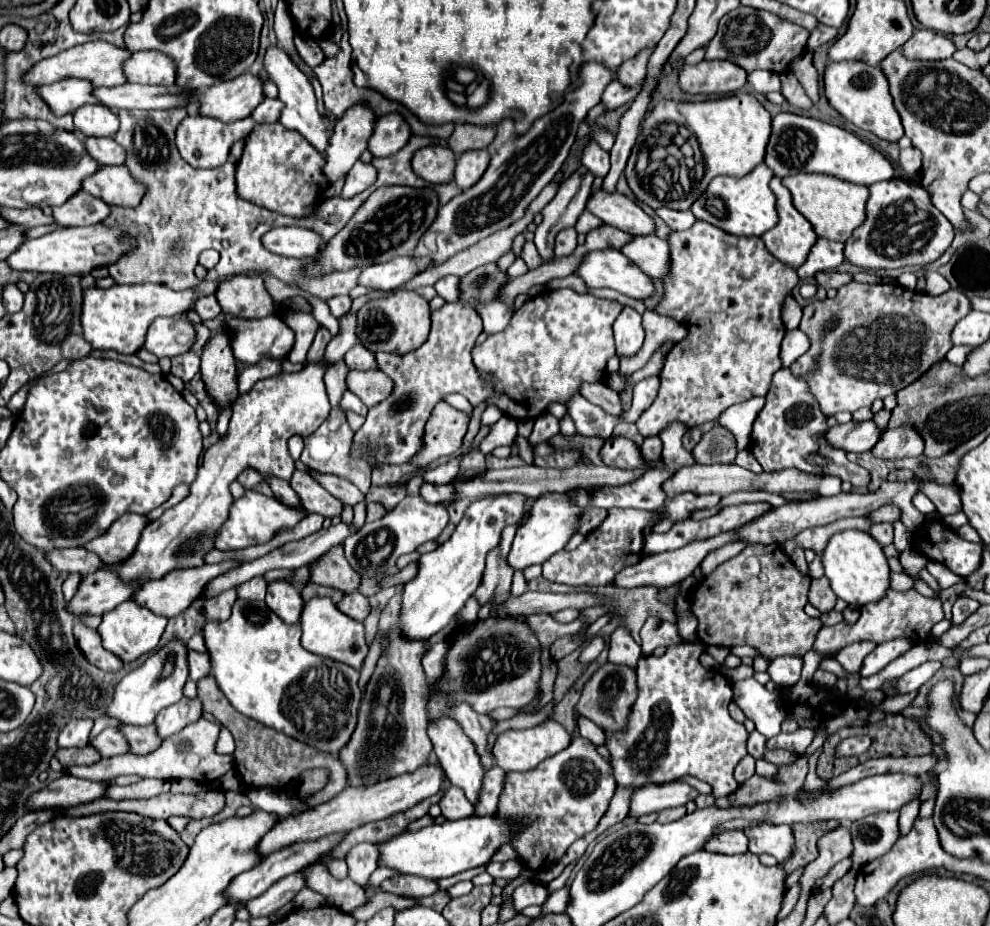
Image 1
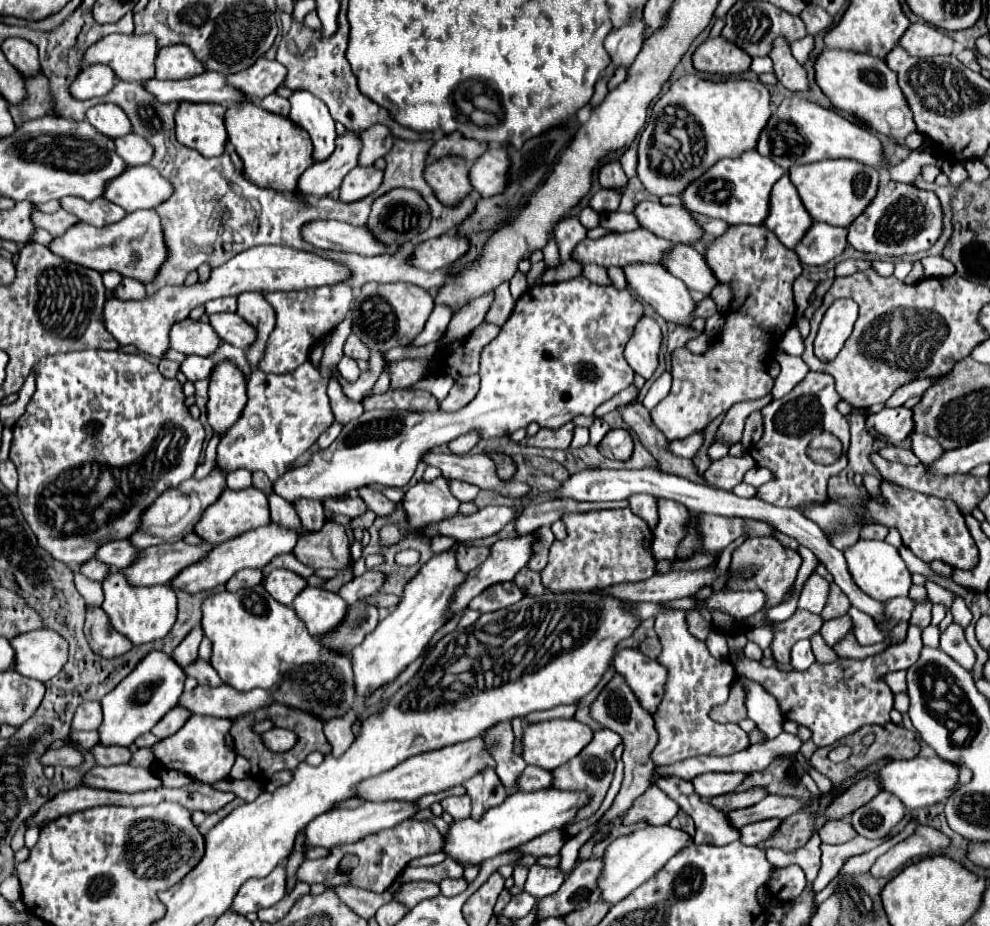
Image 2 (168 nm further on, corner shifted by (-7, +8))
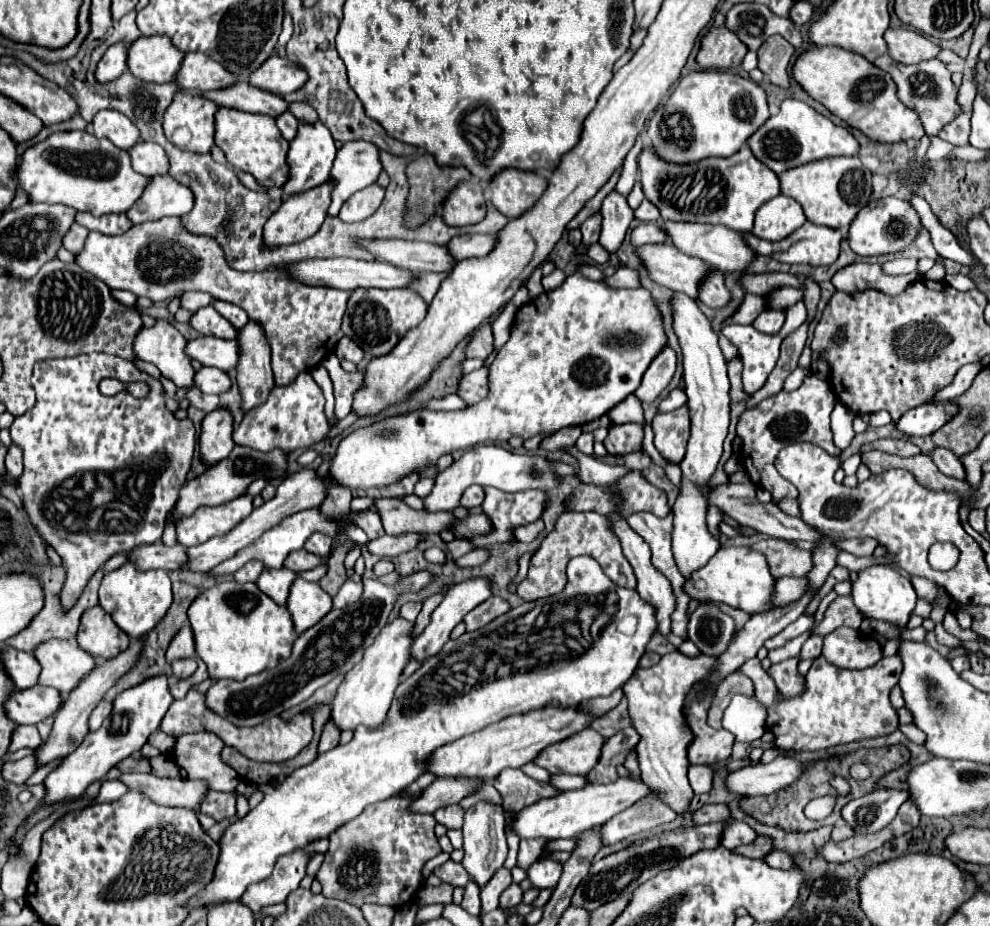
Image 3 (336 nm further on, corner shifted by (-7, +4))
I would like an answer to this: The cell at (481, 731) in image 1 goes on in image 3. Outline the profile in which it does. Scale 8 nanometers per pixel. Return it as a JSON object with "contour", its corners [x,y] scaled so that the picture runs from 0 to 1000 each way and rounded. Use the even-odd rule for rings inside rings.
{"contour":[[[508,833],[500,839],[498,848],[506,856],[508,874],[512,876],[528,874],[528,869],[536,869],[544,861],[559,861],[561,856],[565,856],[553,846],[544,846],[532,839],[528,833]]]}

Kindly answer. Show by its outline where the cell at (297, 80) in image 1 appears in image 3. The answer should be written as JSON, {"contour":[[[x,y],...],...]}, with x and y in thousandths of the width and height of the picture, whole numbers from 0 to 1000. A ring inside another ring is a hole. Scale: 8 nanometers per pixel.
{"contour":[[[320,131],[320,133],[302,133],[302,139],[300,139],[300,146],[298,150],[294,152],[294,159],[292,159],[292,178],[294,178],[294,193],[290,195],[290,200],[286,200],[286,206],[288,211],[298,211],[298,208],[306,208],[314,202],[320,202],[324,200],[326,195],[332,193],[334,189],[334,180],[336,180],[336,172],[338,172],[338,152],[332,144],[332,139]]]}

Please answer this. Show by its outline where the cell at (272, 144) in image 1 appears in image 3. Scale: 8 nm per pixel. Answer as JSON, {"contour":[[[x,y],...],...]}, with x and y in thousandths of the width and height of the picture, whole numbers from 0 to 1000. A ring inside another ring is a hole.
{"contour":[[[221,116],[217,124],[217,157],[225,161],[227,172],[237,183],[254,187],[266,202],[286,202],[292,193],[292,152],[286,150],[276,126]]]}

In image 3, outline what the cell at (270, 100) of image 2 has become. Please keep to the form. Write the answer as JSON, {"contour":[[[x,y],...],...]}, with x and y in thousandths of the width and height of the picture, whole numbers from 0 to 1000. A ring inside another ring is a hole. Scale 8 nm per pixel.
{"contour":[[[288,120],[288,122],[284,122],[284,124],[278,126],[278,133],[280,133],[282,141],[286,144],[286,148],[288,148],[290,152],[294,152],[294,148],[298,148],[298,144],[300,144],[300,133],[302,133],[298,124],[294,124],[292,120]]]}

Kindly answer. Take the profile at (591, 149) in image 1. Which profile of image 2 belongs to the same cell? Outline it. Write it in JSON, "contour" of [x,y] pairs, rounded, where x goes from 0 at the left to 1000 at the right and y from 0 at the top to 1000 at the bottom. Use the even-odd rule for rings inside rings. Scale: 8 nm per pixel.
{"contour":[[[617,174],[611,180],[607,180],[605,198],[609,200],[609,204],[623,204],[623,206],[631,208],[631,204],[633,204],[633,189],[629,187],[627,176],[625,174]]]}

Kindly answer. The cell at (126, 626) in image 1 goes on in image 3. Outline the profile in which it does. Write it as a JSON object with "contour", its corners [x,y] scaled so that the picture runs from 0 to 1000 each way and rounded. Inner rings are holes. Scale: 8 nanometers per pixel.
{"contour":[[[126,608],[124,612],[112,619],[106,619],[100,634],[100,653],[114,666],[120,679],[124,679],[134,690],[140,690],[151,681],[155,681],[169,664],[173,651],[175,651],[173,627],[169,617],[163,617],[163,614],[138,617],[132,608]]]}

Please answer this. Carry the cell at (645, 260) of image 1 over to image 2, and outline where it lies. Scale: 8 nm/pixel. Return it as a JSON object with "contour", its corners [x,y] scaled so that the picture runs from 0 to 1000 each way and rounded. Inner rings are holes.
{"contour":[[[684,262],[682,269],[672,278],[672,286],[676,295],[686,299],[700,314],[716,319],[718,312],[726,306],[724,299],[718,295],[718,288],[714,286],[712,278],[690,262]]]}

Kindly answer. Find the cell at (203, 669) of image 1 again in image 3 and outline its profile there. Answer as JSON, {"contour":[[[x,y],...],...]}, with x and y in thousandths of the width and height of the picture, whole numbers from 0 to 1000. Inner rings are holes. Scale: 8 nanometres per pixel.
{"contour":[[[185,677],[169,701],[169,714],[175,716],[179,712],[191,712],[191,710],[197,710],[197,690],[195,690],[195,679]]]}

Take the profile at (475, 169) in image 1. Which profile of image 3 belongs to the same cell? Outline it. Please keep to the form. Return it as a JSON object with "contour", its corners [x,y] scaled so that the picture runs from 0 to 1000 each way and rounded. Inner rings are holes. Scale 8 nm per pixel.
{"contour":[[[506,183],[494,198],[490,198],[494,217],[514,237],[524,234],[540,221],[551,202],[551,191],[524,183]]]}

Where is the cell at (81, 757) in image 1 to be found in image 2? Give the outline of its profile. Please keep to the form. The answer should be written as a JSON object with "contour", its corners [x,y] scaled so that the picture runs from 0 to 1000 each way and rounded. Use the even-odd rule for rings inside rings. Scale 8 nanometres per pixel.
{"contour":[[[96,805],[92,809],[100,826],[120,826],[120,824],[130,824],[132,822],[132,811],[128,807],[104,807]]]}

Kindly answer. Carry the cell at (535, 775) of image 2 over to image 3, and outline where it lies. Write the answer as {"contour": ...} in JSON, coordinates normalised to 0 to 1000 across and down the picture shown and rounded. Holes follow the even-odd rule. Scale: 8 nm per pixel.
{"contour":[[[557,837],[555,848],[565,852],[565,854],[585,852],[585,850],[591,848],[591,839],[587,839],[587,837]]]}

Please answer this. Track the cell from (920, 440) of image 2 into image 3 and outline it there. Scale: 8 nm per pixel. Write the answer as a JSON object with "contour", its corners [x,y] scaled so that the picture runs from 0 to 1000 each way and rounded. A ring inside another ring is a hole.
{"contour":[[[944,483],[938,491],[940,491],[942,500],[948,504],[951,511],[955,511],[959,515],[965,515],[965,517],[975,517],[975,506],[973,506],[969,494],[963,491],[959,485]]]}

